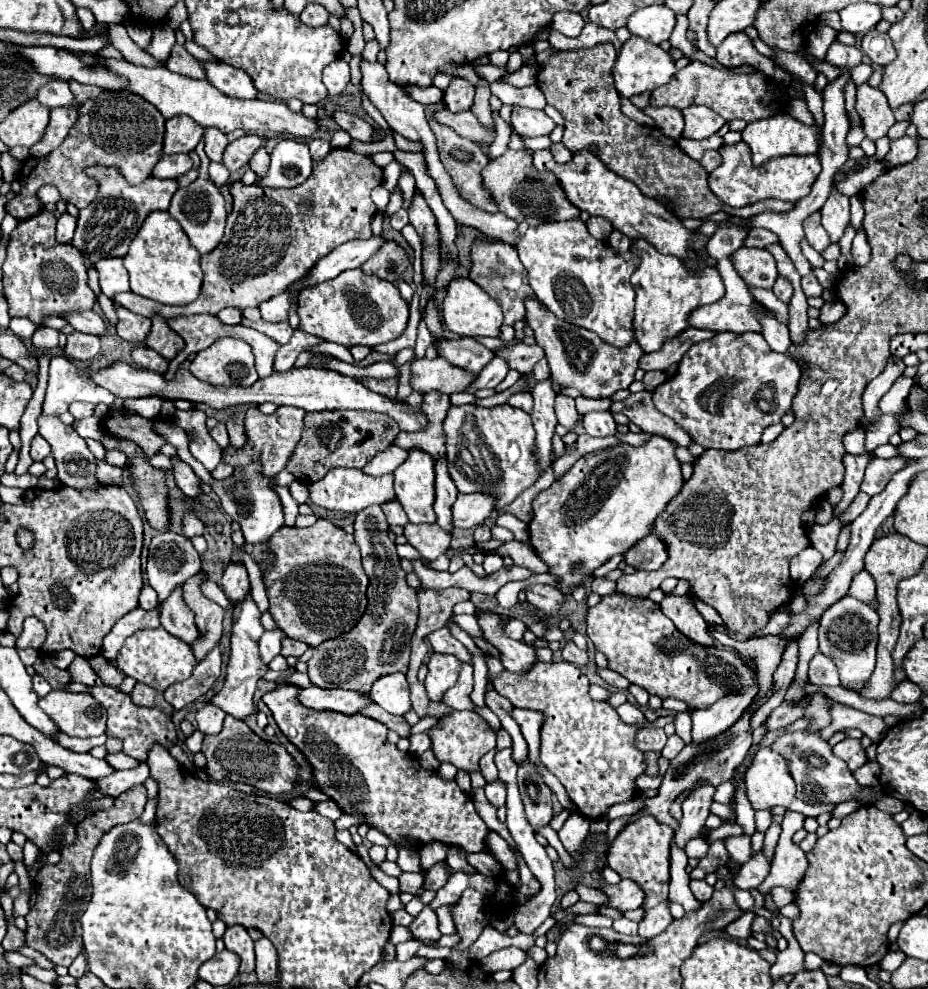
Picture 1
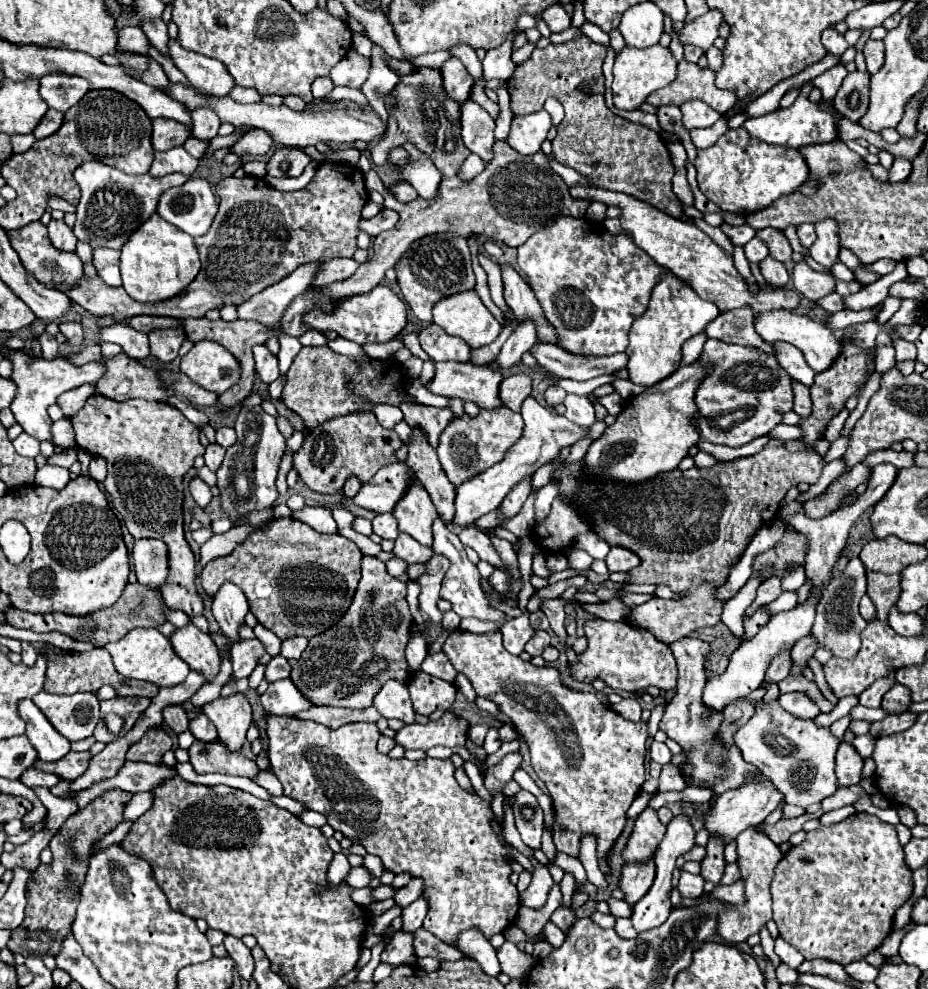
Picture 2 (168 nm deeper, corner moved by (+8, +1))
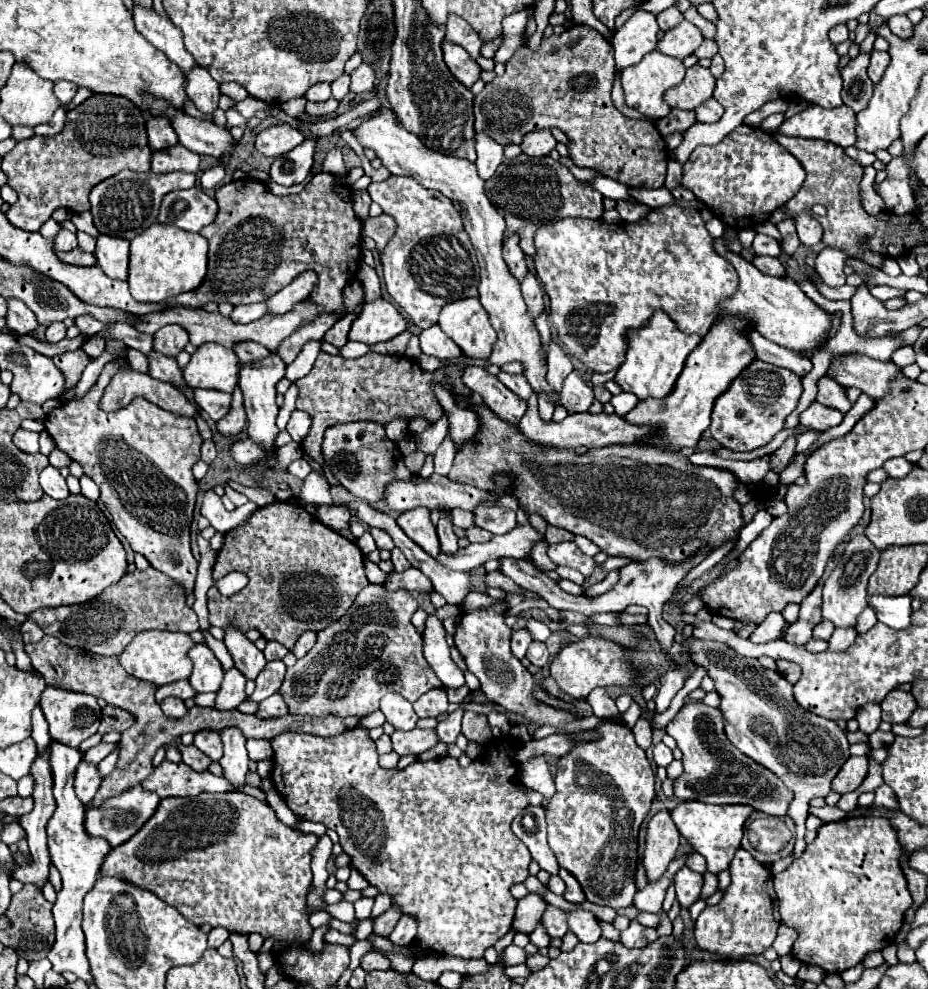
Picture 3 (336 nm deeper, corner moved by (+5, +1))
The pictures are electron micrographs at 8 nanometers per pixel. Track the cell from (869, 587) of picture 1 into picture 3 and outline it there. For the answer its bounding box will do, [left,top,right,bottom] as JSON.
[855,606,877,632]

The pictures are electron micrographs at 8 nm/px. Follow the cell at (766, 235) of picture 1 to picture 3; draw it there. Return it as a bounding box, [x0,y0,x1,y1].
[777,220,799,256]

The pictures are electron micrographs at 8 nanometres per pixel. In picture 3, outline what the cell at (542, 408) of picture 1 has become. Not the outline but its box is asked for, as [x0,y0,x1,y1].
[475,508,517,534]

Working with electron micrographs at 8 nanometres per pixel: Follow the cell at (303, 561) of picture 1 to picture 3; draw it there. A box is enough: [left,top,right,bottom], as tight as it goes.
[207,502,369,650]

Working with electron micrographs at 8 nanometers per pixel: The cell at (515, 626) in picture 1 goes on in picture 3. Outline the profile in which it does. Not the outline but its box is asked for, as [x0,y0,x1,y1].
[511,628,533,660]

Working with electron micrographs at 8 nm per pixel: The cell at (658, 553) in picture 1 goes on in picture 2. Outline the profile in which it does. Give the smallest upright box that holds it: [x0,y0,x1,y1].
[606,548,640,572]

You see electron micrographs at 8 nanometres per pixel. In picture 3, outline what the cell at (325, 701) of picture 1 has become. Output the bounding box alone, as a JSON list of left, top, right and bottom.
[257,692,289,718]

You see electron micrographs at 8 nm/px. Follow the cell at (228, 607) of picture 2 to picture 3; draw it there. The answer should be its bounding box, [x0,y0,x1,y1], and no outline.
[223,624,267,680]

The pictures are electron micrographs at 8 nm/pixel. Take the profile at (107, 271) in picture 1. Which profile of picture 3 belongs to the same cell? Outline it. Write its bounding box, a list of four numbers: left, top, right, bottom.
[95,234,129,280]

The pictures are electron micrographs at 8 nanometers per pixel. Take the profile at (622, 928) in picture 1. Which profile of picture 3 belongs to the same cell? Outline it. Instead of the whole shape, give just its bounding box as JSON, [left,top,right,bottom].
[621,922,657,948]

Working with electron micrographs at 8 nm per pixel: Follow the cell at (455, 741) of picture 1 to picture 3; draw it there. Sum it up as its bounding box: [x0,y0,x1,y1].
[391,728,437,756]

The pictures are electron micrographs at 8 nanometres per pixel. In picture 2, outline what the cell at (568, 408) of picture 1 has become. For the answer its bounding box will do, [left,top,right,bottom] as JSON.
[546,384,566,406]

